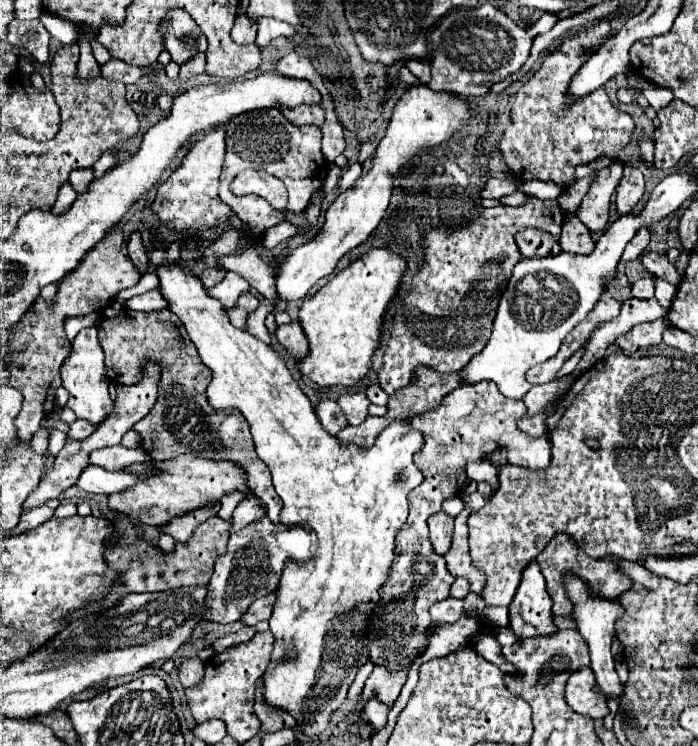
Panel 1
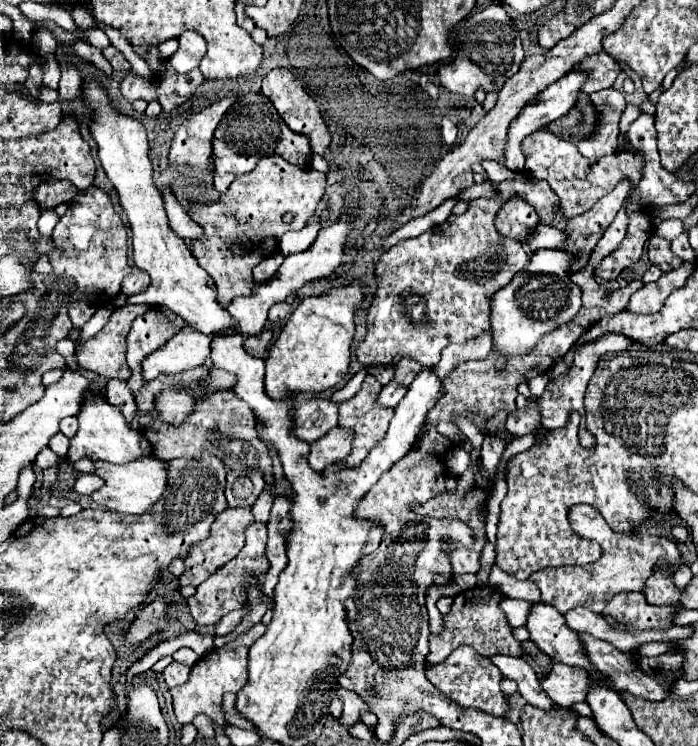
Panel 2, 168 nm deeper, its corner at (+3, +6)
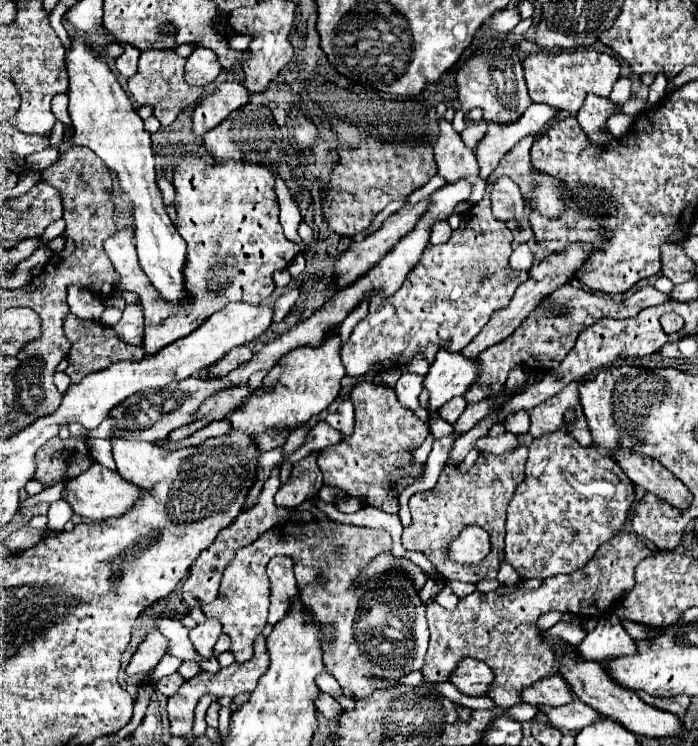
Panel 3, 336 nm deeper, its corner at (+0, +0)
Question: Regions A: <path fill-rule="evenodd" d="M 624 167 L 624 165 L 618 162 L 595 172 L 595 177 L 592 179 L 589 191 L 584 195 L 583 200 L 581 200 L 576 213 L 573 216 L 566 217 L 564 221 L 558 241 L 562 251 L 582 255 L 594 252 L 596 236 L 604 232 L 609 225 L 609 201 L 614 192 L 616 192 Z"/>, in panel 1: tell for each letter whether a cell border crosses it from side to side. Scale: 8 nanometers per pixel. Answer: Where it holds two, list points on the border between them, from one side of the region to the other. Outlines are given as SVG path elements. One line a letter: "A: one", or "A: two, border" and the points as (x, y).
A: two, border (573, 215), (584, 225), (595, 236)

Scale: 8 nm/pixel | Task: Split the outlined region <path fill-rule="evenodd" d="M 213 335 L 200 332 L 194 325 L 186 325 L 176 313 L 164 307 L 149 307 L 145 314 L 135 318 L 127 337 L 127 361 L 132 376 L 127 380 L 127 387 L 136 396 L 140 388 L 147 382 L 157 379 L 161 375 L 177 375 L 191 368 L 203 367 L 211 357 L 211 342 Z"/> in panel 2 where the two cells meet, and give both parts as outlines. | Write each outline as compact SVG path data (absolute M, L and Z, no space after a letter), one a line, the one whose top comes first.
M149 307L145 314L135 318L127 337L127 361L132 376L127 387L136 396L145 385L141 377L141 361L171 340L186 321L164 307Z
M185 325L176 335L141 361L141 377L145 383L161 375L177 375L191 368L203 367L211 357L213 335Z

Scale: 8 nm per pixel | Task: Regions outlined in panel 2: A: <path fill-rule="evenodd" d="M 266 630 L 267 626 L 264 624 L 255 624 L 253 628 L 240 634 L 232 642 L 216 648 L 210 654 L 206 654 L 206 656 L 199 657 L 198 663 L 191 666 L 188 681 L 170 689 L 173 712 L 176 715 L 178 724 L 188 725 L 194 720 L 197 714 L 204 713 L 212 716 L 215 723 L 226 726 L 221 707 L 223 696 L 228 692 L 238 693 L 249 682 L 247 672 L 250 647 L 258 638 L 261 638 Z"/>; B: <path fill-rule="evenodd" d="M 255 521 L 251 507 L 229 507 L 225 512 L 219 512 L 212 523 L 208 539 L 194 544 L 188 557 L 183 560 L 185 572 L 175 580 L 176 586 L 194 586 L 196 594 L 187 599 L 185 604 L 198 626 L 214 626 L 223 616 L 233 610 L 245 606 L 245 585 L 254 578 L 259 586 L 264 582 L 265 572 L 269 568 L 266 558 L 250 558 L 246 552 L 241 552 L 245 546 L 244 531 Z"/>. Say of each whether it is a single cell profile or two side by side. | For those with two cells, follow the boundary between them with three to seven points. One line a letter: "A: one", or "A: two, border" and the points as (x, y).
A: one
B: two, border (240, 552), (218, 569), (196, 587)

